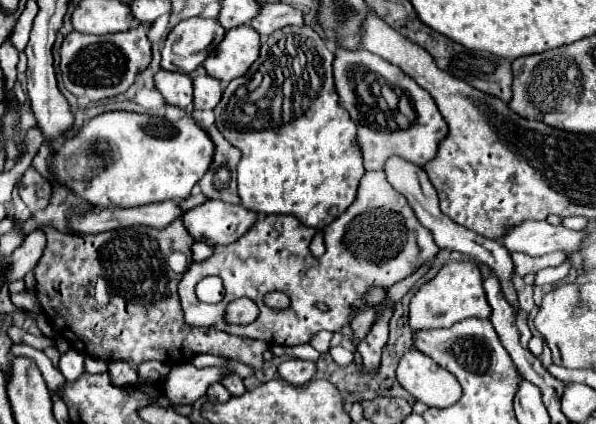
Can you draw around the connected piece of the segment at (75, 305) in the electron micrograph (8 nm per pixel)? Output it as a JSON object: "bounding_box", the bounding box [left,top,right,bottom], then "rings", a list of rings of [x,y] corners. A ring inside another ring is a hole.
{"bounding_box":[33,217,269,369],"rings":[[[179,217],[165,229],[135,225],[97,235],[61,233],[51,227],[43,231],[47,235],[47,245],[41,261],[33,269],[37,279],[35,295],[53,327],[67,337],[73,349],[105,361],[123,359],[135,365],[149,359],[179,365],[187,363],[193,355],[211,353],[261,369],[263,353],[269,347],[265,341],[253,341],[215,329],[201,331],[185,325],[177,295],[181,275],[167,267],[167,259],[173,251],[183,251],[187,261],[193,263],[191,245],[195,241],[189,237]],[[97,277],[103,277],[109,287],[109,303],[105,307],[95,299]]]}

